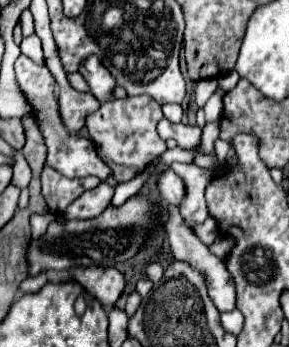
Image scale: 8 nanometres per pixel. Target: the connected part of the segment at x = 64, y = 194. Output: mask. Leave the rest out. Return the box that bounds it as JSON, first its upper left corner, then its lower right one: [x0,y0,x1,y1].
[41,167,101,215]

